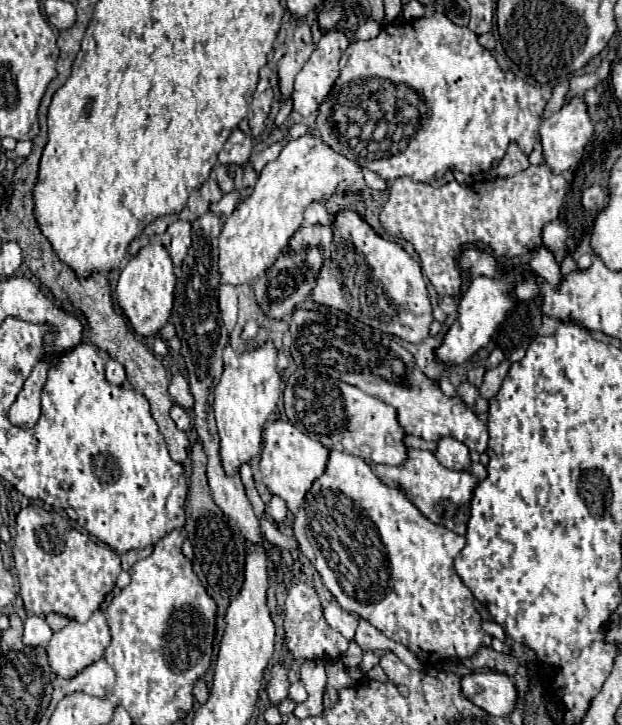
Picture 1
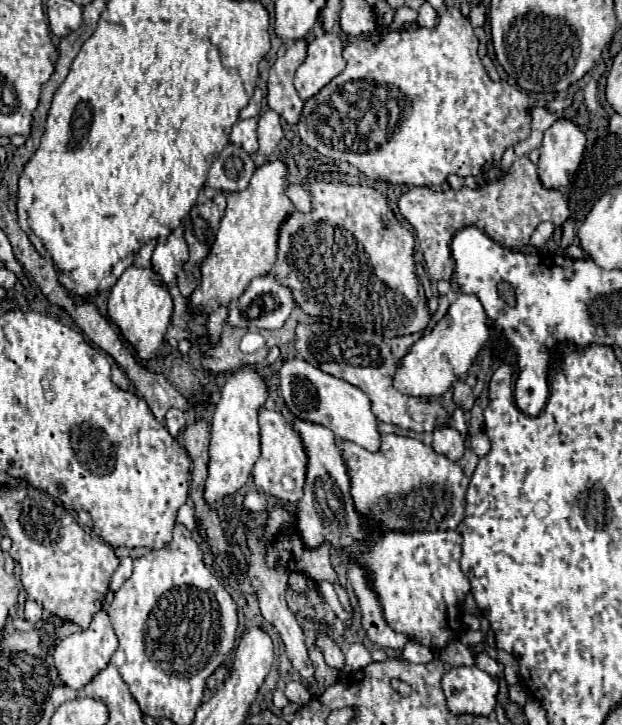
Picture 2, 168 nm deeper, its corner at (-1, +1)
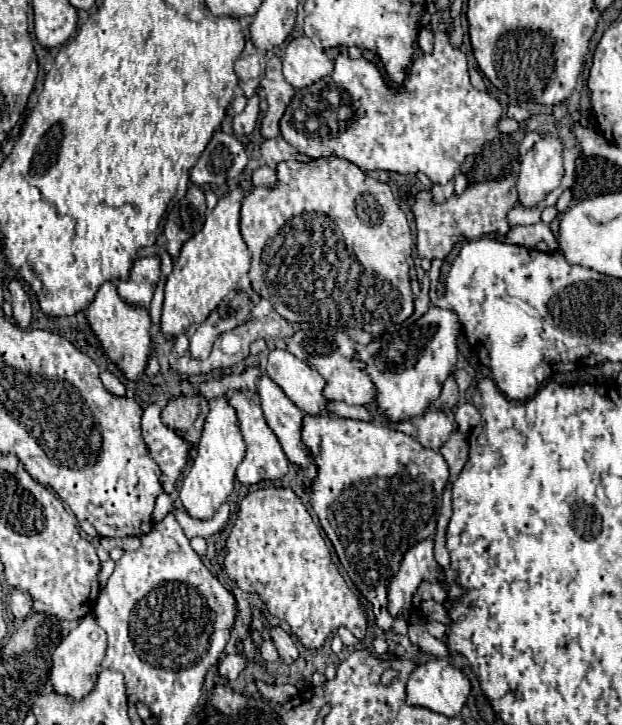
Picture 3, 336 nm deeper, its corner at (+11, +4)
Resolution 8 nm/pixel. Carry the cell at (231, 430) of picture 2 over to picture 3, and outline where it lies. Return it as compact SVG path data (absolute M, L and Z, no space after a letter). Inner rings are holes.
M226 396L212 398L210 412L206 416L206 422L198 440L198 456L188 468L184 476L184 484L180 488L180 500L190 516L200 520L210 518L218 510L218 506L226 502L226 498L234 490L234 472L244 458L244 452L246 452L246 444L242 438L236 410L228 404Z

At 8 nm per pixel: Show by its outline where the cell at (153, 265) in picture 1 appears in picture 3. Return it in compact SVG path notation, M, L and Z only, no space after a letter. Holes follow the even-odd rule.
M104 282L96 292L94 302L88 306L88 322L100 340L104 354L120 366L126 378L134 380L148 364L150 356L150 312L142 306L126 302L116 288L116 282Z

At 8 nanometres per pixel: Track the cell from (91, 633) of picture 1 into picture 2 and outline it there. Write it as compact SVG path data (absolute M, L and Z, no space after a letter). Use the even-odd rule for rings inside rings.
M98 611L88 629L72 633L70 637L62 639L56 645L54 663L60 673L62 683L72 689L82 689L84 685L88 685L88 681L92 681L92 677L96 677L96 673L100 673L110 663L110 657L116 649L118 649L118 639L112 629L112 623L110 623L106 611Z

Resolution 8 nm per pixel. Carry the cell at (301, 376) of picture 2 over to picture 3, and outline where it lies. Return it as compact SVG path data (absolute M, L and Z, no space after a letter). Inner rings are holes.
M272 350L268 354L266 372L302 412L310 416L332 416L328 412L328 398L322 394L326 380L294 354L288 350Z

